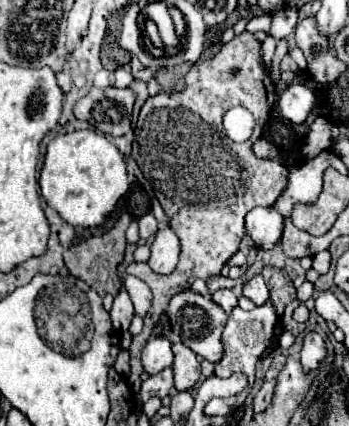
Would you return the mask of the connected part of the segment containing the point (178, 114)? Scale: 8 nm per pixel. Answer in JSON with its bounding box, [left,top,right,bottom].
[126,31,288,393]

